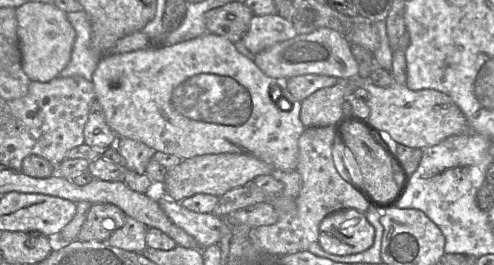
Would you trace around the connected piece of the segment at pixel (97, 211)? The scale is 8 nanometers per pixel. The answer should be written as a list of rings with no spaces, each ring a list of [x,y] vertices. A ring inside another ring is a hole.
[[[93,203],[79,231],[79,241],[107,241],[120,229],[127,215],[116,205],[110,203]]]

